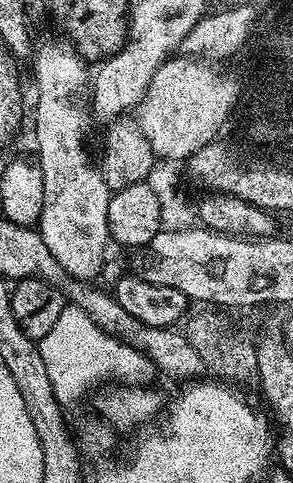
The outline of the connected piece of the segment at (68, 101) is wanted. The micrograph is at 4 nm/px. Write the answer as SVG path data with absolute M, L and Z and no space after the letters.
M45 41L32 50L33 77L37 80L37 110L31 124L35 139L35 161L42 171L43 203L39 230L48 250L65 271L88 282L105 261L105 248L111 245L107 207L111 190L103 183L100 168L85 150L85 132L90 114L81 106L81 88L86 88L86 62L72 41Z

